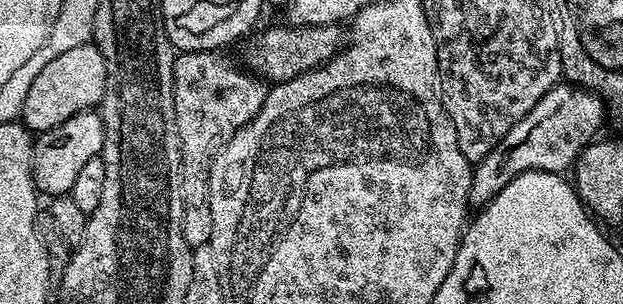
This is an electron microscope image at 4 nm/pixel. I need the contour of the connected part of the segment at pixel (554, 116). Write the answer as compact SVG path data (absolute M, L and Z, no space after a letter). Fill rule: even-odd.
M560 82L520 122L504 134L504 138L482 160L473 165L472 186L470 187L471 205L487 204L493 196L500 194L512 178L525 172L565 173L578 159L583 148L599 135L602 128L602 96L583 86Z

